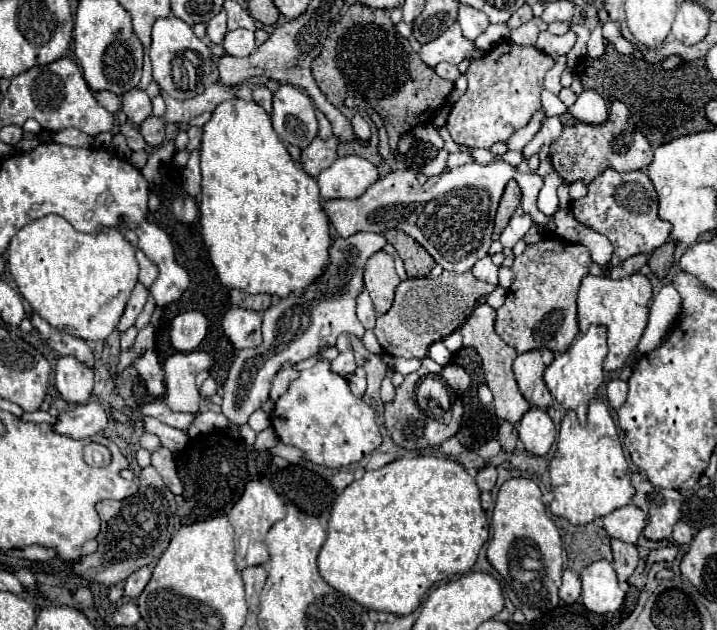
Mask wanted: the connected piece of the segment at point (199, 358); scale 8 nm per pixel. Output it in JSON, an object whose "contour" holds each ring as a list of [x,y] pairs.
{"contour":[[[203,351],[175,353],[165,361],[165,403],[171,411],[199,413],[201,395],[195,385],[195,377],[199,371],[208,370],[209,365],[213,365],[213,359]]]}

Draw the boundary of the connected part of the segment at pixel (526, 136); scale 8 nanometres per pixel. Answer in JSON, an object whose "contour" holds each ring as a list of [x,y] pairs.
{"contour":[[[537,111],[537,113],[533,115],[533,119],[531,119],[523,129],[519,129],[515,135],[511,135],[511,139],[507,139],[509,149],[519,149],[519,151],[521,151],[521,149],[539,133],[539,129],[541,129],[541,125],[543,125],[543,119],[545,119],[543,111]]]}

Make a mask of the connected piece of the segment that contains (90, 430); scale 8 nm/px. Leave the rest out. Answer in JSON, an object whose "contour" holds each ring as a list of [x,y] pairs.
{"contour":[[[87,403],[75,407],[73,411],[59,413],[57,421],[53,423],[53,431],[71,439],[87,439],[105,429],[107,421],[107,411],[101,409],[99,403]]]}

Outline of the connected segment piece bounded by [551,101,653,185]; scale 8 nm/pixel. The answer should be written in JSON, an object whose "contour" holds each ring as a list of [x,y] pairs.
{"contour":[[[613,101],[609,109],[609,119],[601,125],[579,123],[573,127],[563,127],[563,135],[551,145],[553,169],[563,177],[565,183],[583,181],[589,185],[605,169],[615,169],[619,173],[645,169],[653,161],[653,149],[649,141],[635,131],[635,123],[621,101]]]}

